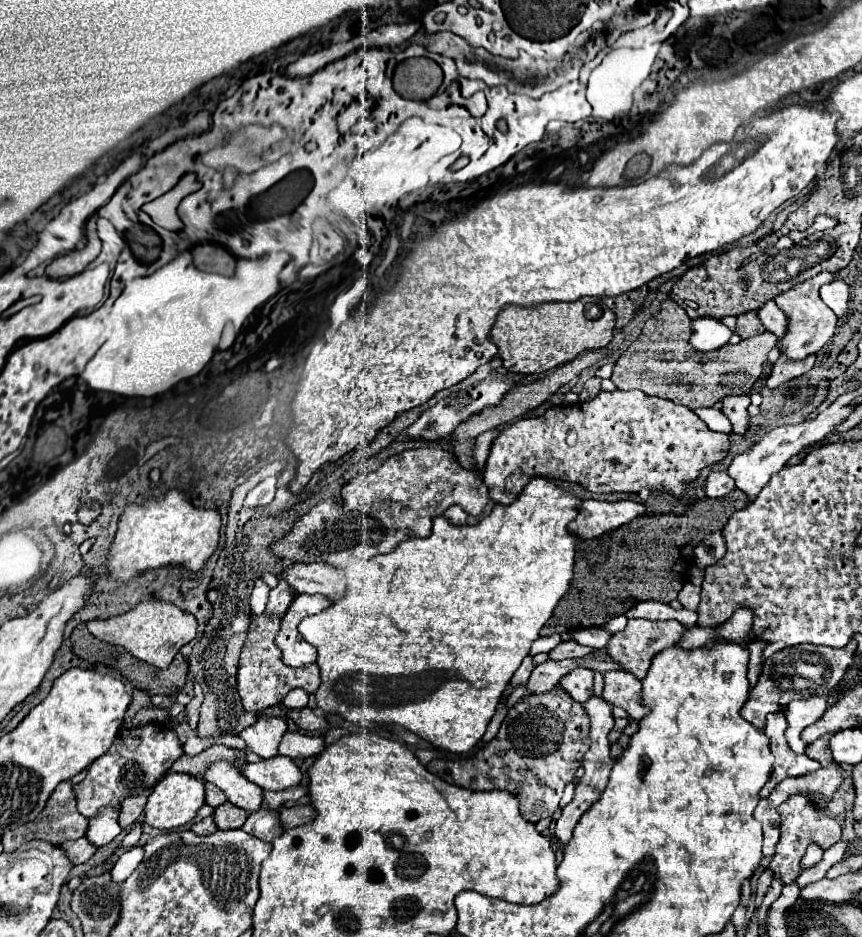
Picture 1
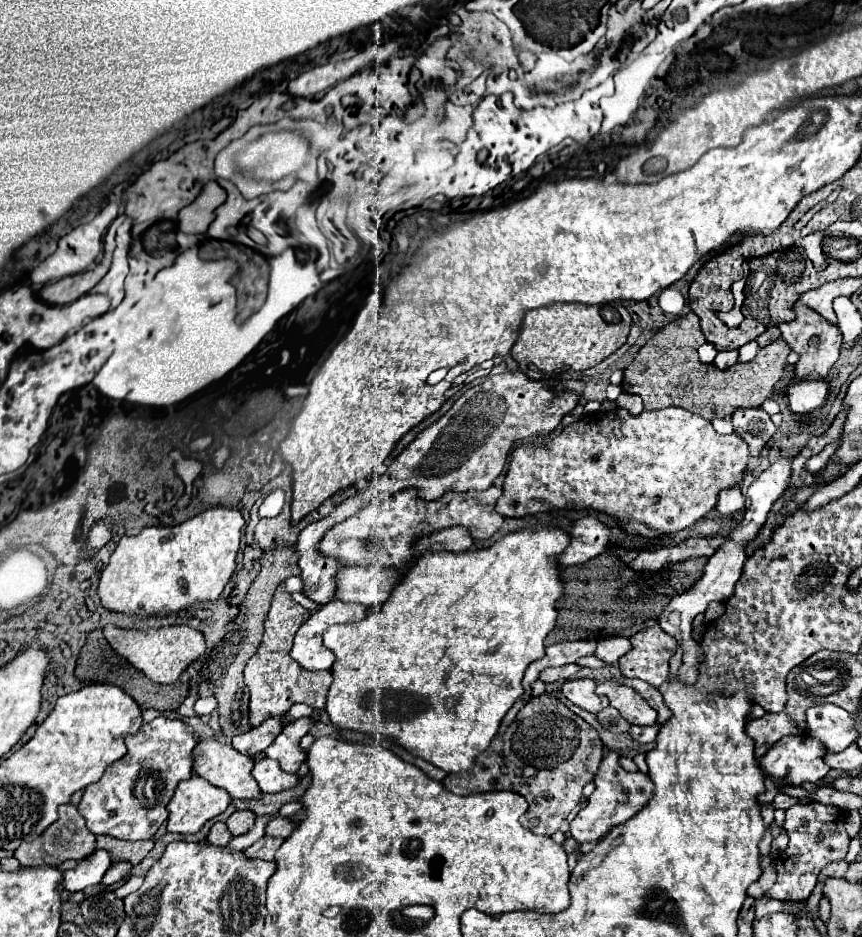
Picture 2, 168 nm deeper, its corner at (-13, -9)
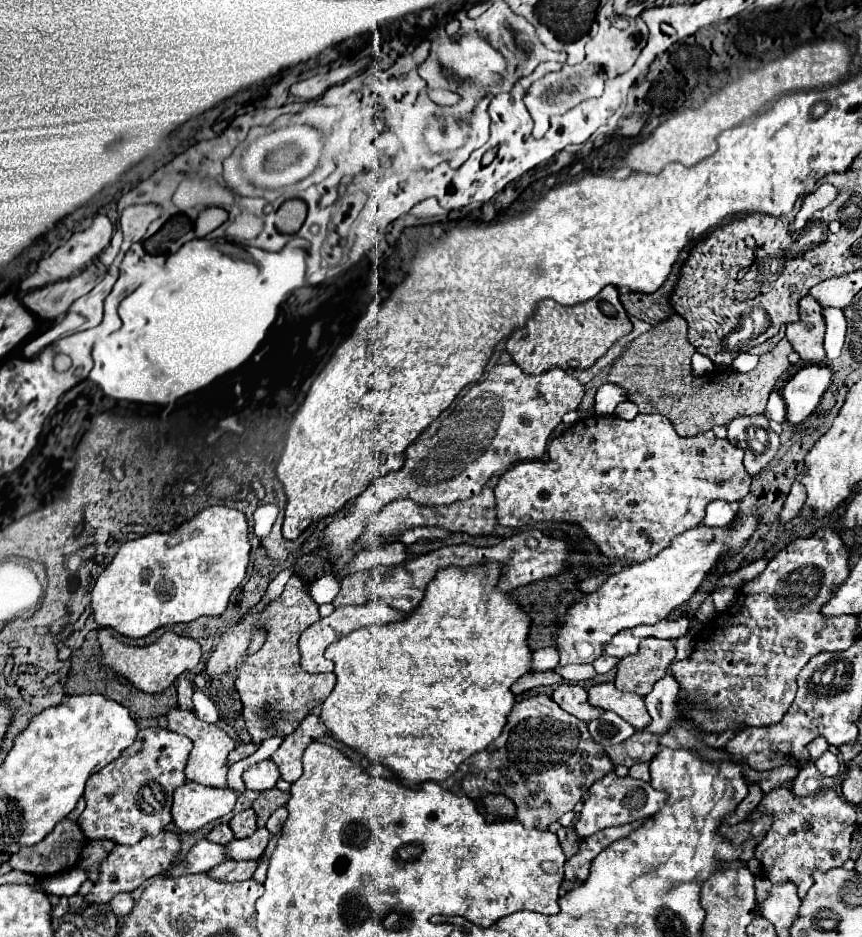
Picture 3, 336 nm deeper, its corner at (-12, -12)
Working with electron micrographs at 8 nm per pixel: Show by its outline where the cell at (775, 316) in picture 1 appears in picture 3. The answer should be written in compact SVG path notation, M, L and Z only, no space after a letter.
M805 296L799 302L799 322L793 322L787 326L785 338L791 342L793 350L805 360L819 364L825 360L821 338L825 334L825 320L823 320L823 306L811 298Z

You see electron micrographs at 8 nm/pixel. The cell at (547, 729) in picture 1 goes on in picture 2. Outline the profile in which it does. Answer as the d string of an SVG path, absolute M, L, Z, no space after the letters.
M548 693L534 697L530 703L526 703L516 719L508 725L506 733L496 737L486 751L476 759L474 769L464 773L448 773L442 781L442 785L456 793L456 795L472 795L472 793L490 793L490 791L514 791L520 793L528 801L526 811L526 823L522 823L526 829L538 835L552 835L558 831L560 823L568 817L568 813L580 803L582 789L586 783L590 783L600 767L600 761L604 757L604 743L598 737L598 731L590 727L580 715L572 713L564 703L550 697Z

